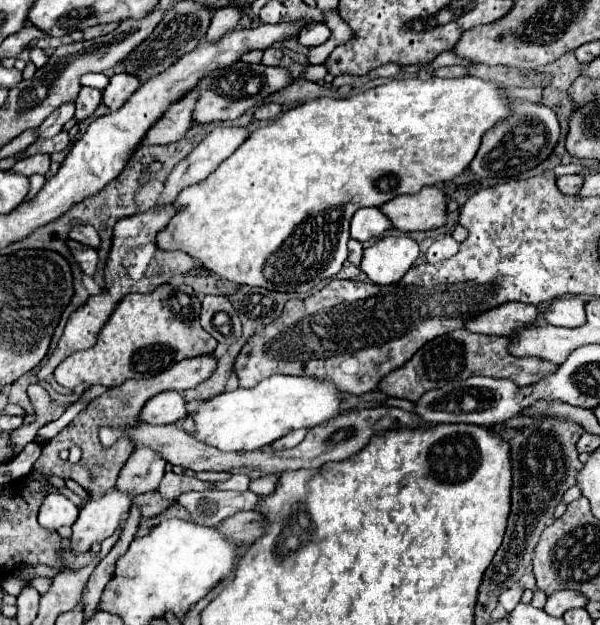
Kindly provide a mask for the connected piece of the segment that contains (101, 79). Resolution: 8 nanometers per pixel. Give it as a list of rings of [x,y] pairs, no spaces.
[[[86,73],[80,77],[82,87],[94,87],[94,89],[104,89],[108,85],[108,77],[104,73]]]

